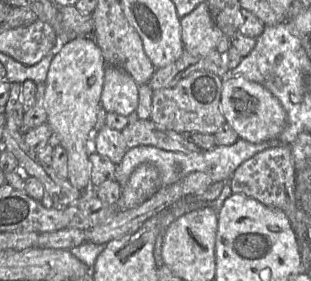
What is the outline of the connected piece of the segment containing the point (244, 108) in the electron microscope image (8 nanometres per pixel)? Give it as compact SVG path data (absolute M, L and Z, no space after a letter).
M244 77L224 79L221 111L239 138L251 143L278 138L287 123L287 114L280 101L265 87Z

